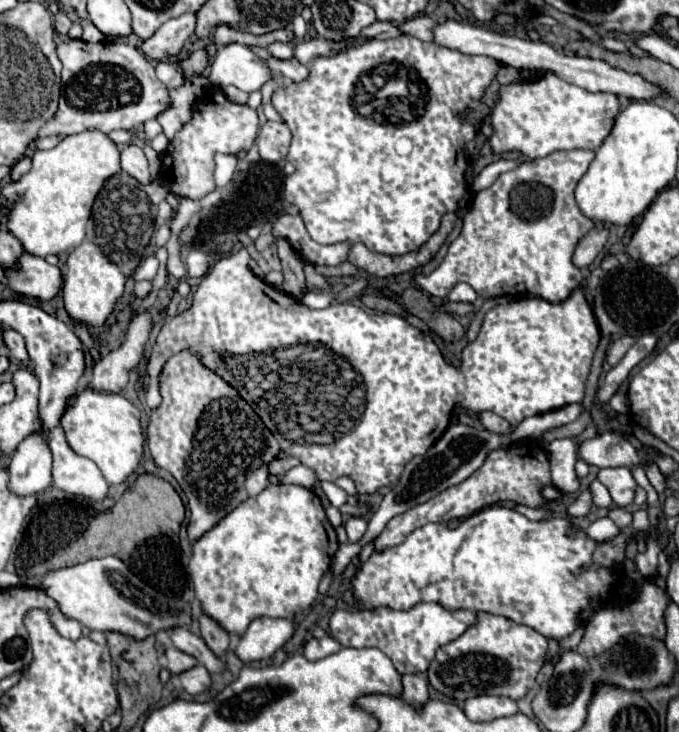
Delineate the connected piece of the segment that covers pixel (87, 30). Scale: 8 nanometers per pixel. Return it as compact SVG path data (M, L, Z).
M86 20L82 24L84 24L84 34L82 34L84 42L102 42L104 40L104 34L90 20Z

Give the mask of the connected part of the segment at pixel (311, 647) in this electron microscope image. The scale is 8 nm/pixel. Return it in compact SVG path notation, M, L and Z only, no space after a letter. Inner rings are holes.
M326 636L326 638L322 638L322 640L312 638L312 640L308 640L306 646L304 646L304 656L306 656L308 660L320 660L320 658L326 658L326 656L338 652L340 648L342 648L342 646L340 646L338 640L334 640L332 636Z

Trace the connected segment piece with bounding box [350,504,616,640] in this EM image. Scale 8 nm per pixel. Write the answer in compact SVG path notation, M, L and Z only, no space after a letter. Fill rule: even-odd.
M492 504L464 518L456 528L430 522L410 532L402 544L374 552L352 576L350 590L360 610L374 610L382 606L392 610L410 610L416 604L434 602L450 612L472 610L504 616L534 628L546 638L560 640L574 632L578 612L588 604L588 598L596 596L606 600L612 582L616 582L614 570L588 570L594 548L596 542L590 540L580 528L570 526L566 518L530 522L526 516L508 506ZM570 532L574 538L568 536Z

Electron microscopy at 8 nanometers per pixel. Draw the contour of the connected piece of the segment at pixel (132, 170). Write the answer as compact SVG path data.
M136 144L124 146L120 150L120 162L122 162L122 170L128 172L130 176L134 176L138 182L142 182L142 184L150 182L148 162L146 162L146 156L140 146L136 146Z

